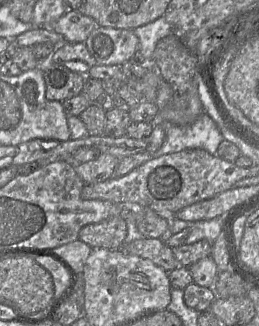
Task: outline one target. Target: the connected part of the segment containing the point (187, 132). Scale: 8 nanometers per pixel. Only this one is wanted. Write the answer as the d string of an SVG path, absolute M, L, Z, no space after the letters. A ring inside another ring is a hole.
M204 113L188 126L168 125L166 138L160 149L153 154L153 158L185 149L203 149L216 154L223 140L216 122Z

